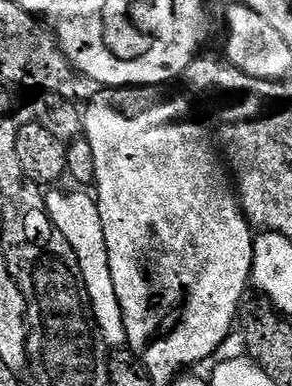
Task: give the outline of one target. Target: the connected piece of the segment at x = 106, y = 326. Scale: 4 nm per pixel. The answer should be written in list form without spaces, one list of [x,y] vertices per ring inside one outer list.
[[[79,193],[83,195],[52,195],[46,196],[47,216],[51,219],[51,224],[55,227],[60,235],[65,237],[65,241],[69,241],[69,245],[73,249],[73,253],[77,257],[77,261],[81,265],[81,277],[85,281],[85,289],[87,296],[91,302],[91,309],[95,316],[97,330],[104,340],[108,339],[112,344],[112,348],[119,349],[124,346],[125,332],[123,330],[123,314],[119,312],[119,302],[117,301],[117,289],[113,289],[113,277],[109,273],[109,253],[105,249],[105,233],[101,225],[101,217],[99,216],[99,204],[94,198],[87,193]]]

